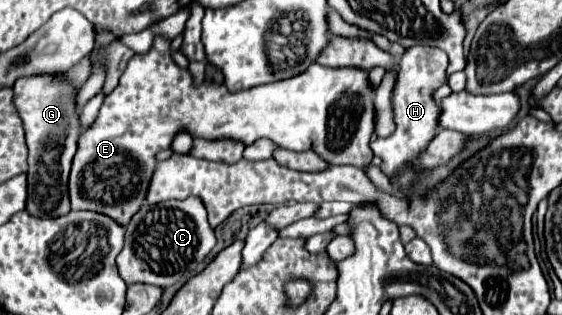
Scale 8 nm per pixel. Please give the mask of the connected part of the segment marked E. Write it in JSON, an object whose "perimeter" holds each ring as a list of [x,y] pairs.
{"perimeter":[[[156,37],[152,51],[148,51],[146,55],[134,55],[130,59],[118,87],[104,99],[94,125],[84,131],[78,141],[78,151],[74,155],[70,173],[72,209],[106,213],[108,217],[114,217],[114,221],[118,221],[120,225],[128,225],[130,217],[140,209],[146,197],[146,185],[156,165],[154,155],[162,149],[168,149],[172,137],[182,129],[186,129],[192,137],[234,137],[240,139],[244,145],[266,137],[278,147],[290,151],[314,151],[328,165],[354,165],[366,173],[374,157],[368,145],[374,131],[374,95],[376,89],[368,79],[368,71],[358,67],[328,69],[318,63],[312,63],[304,73],[296,77],[258,85],[238,93],[230,93],[224,85],[202,83],[194,87],[188,69],[178,69],[172,61],[170,43],[162,37]]]}

